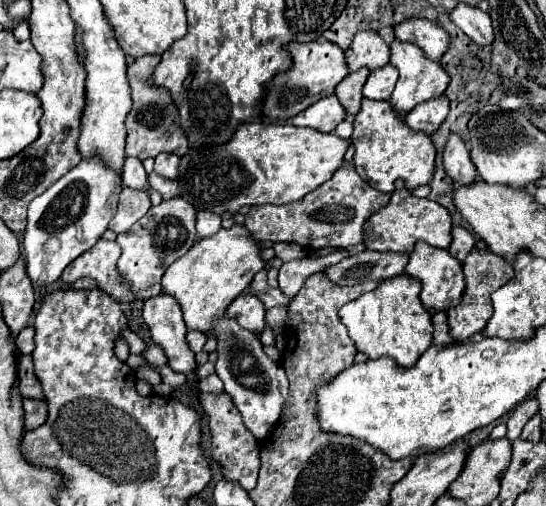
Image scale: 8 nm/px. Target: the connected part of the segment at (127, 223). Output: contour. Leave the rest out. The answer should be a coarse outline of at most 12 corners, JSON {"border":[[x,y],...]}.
{"border":[[122,188],[110,230],[122,234],[150,210],[144,190]]}

